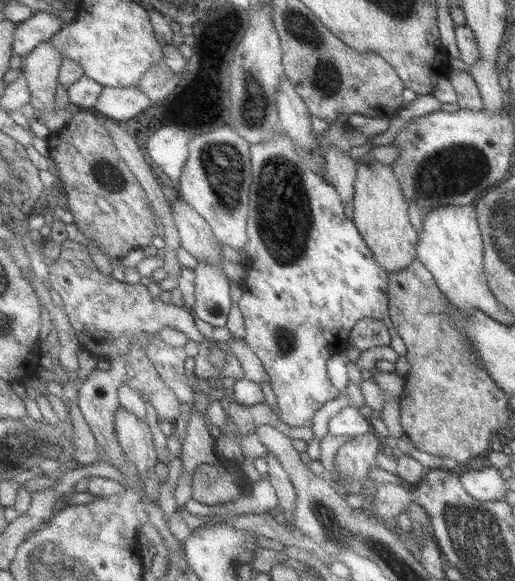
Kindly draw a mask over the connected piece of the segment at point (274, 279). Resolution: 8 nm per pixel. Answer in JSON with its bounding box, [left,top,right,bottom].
[239,133,408,429]

